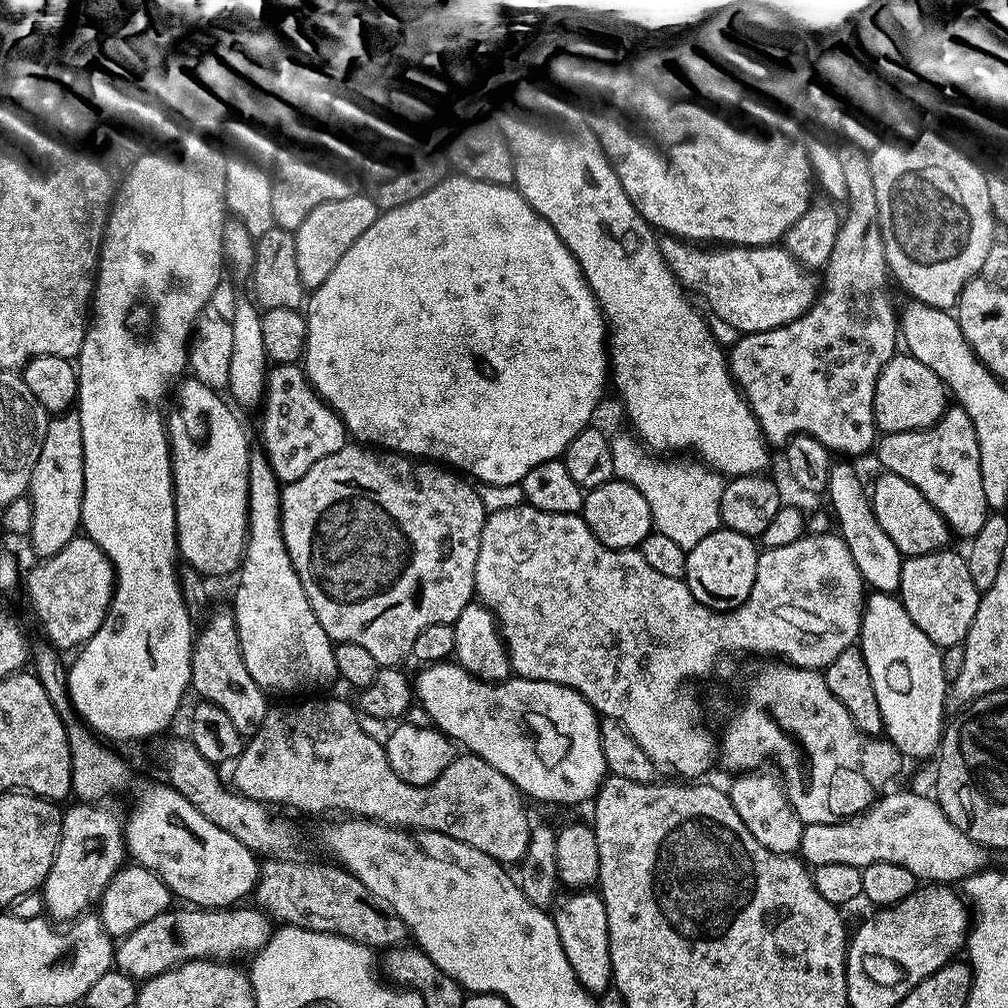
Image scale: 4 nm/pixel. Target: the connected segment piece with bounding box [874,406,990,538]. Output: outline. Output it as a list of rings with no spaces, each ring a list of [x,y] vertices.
[[[952,406],[945,411],[937,424],[914,432],[889,432],[879,437],[874,448],[874,456],[880,459],[880,468],[886,472],[898,474],[898,478],[906,478],[918,490],[922,490],[922,498],[942,514],[949,529],[965,538],[974,537],[981,530],[983,523],[990,515],[986,502],[986,490],[982,490],[982,466],[978,450],[978,434],[974,430],[974,422],[970,422],[970,414],[959,406]]]

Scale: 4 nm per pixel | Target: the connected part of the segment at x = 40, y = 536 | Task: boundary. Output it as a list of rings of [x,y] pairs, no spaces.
[[[69,410],[49,419],[42,450],[38,454],[38,462],[34,466],[26,495],[34,506],[34,524],[30,526],[27,543],[32,543],[37,557],[47,558],[58,554],[62,546],[76,539],[82,528],[80,519],[84,497],[84,455],[79,411]]]

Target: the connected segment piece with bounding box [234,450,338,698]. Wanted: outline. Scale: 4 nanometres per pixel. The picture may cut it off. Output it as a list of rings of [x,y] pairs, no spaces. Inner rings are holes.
[[[256,450],[248,458],[248,541],[244,547],[244,560],[240,563],[238,577],[240,585],[236,588],[236,625],[238,638],[242,646],[242,662],[246,662],[246,670],[250,670],[250,678],[258,682],[265,693],[281,692],[281,697],[292,698],[295,692],[300,694],[316,694],[319,688],[333,687],[337,679],[334,662],[334,644],[328,639],[326,630],[318,622],[310,602],[306,598],[306,590],[302,590],[302,582],[294,570],[294,562],[290,562],[290,554],[286,550],[286,542],[280,525],[280,489],[277,480],[263,451]]]

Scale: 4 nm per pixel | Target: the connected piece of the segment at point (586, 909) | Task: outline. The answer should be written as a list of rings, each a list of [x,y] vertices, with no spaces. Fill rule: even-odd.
[[[565,891],[556,900],[550,915],[558,930],[558,942],[562,942],[562,950],[566,950],[566,962],[570,962],[578,982],[593,994],[601,994],[600,992],[610,988],[612,984],[610,938],[606,922],[606,906],[602,902],[599,891]]]

